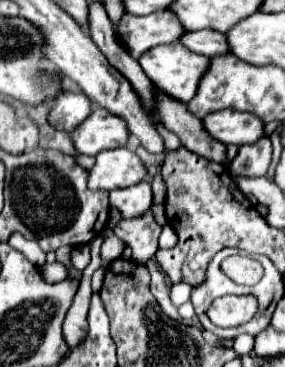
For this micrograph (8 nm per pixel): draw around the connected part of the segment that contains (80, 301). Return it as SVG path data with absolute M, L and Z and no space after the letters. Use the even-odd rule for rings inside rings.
M96 237L90 247L92 247L92 261L90 265L84 269L82 273L82 283L80 283L80 289L74 297L74 303L64 319L64 325L62 325L62 335L66 337L70 349L82 345L82 341L86 339L86 317L88 317L88 309L90 309L90 297L92 297L92 289L90 289L90 277L92 273L100 267L100 245L102 245L102 239Z

